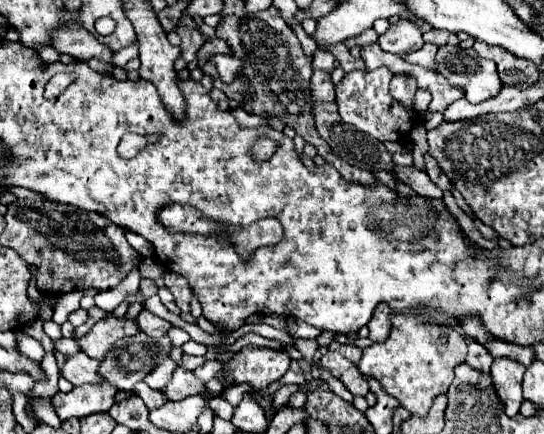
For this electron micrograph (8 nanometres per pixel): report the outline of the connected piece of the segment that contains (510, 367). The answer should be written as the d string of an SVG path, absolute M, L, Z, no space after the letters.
M494 359L492 363L492 379L494 387L506 407L506 415L514 417L522 405L522 375L524 367L514 363L512 359Z

